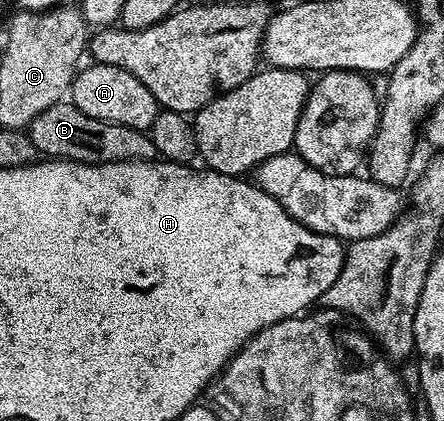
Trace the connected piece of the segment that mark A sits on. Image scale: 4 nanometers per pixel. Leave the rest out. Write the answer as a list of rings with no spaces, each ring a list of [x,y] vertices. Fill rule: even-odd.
[[[96,63],[89,65],[88,69],[80,68],[76,72],[70,85],[70,102],[92,119],[124,125],[127,128],[150,130],[155,117],[161,112],[161,106],[150,94],[149,88],[121,67]]]

